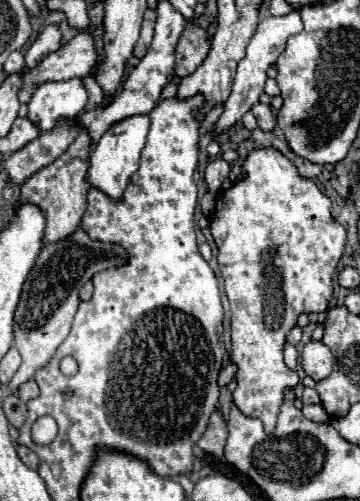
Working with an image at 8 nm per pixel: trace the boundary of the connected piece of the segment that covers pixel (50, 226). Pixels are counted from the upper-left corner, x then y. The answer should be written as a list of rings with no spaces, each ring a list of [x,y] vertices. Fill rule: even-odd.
[[[82,130],[74,144],[52,164],[38,170],[34,176],[30,176],[22,186],[20,202],[32,202],[46,210],[46,234],[44,242],[58,242],[66,236],[70,236],[82,220],[82,214],[86,212],[86,194],[90,190],[90,184],[86,180],[88,164],[90,164],[90,152],[92,142],[86,130]]]

